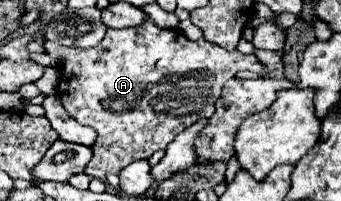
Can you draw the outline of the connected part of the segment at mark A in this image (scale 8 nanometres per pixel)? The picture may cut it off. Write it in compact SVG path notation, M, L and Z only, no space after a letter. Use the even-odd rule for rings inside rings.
M151 19L133 29L107 29L103 41L91 49L67 49L54 41L44 42L45 52L61 63L61 78L57 93L65 111L79 123L91 125L97 131L97 141L91 147L93 159L85 173L89 177L105 179L107 173L119 175L131 161L149 159L155 151L167 145L197 119L209 119L215 113L215 101L221 87L235 77L237 71L249 69L257 75L263 67L255 55L243 55L233 49L227 51L205 39L191 41L177 29L159 29Z

